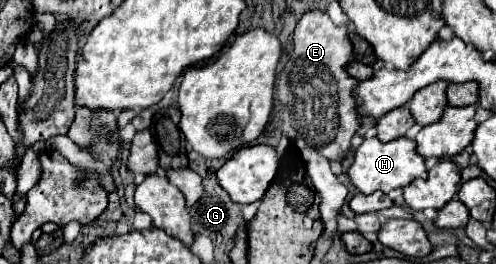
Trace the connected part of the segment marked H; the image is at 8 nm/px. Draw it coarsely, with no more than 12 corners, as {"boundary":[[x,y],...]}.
{"boundary":[[365,138],[347,178],[359,192],[427,178],[415,142]]}

